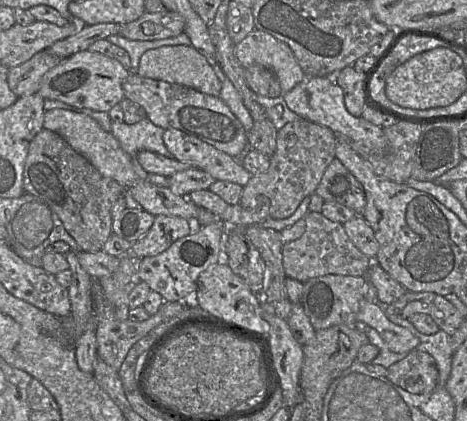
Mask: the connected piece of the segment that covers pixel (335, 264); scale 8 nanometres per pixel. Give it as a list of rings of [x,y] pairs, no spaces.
[[[308,212],[305,222],[302,236],[282,245],[282,263],[286,277],[305,283],[312,278],[331,274],[365,276],[373,259],[354,246],[341,223],[327,219],[321,212]]]

